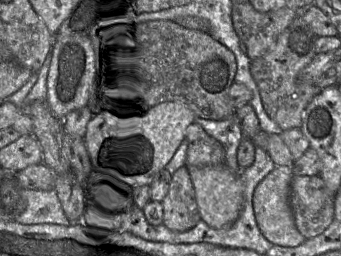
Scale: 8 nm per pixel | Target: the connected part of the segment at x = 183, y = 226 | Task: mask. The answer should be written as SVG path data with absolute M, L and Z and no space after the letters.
M187 167L171 174L168 190L161 200L162 224L175 232L186 231L200 220L193 184Z

